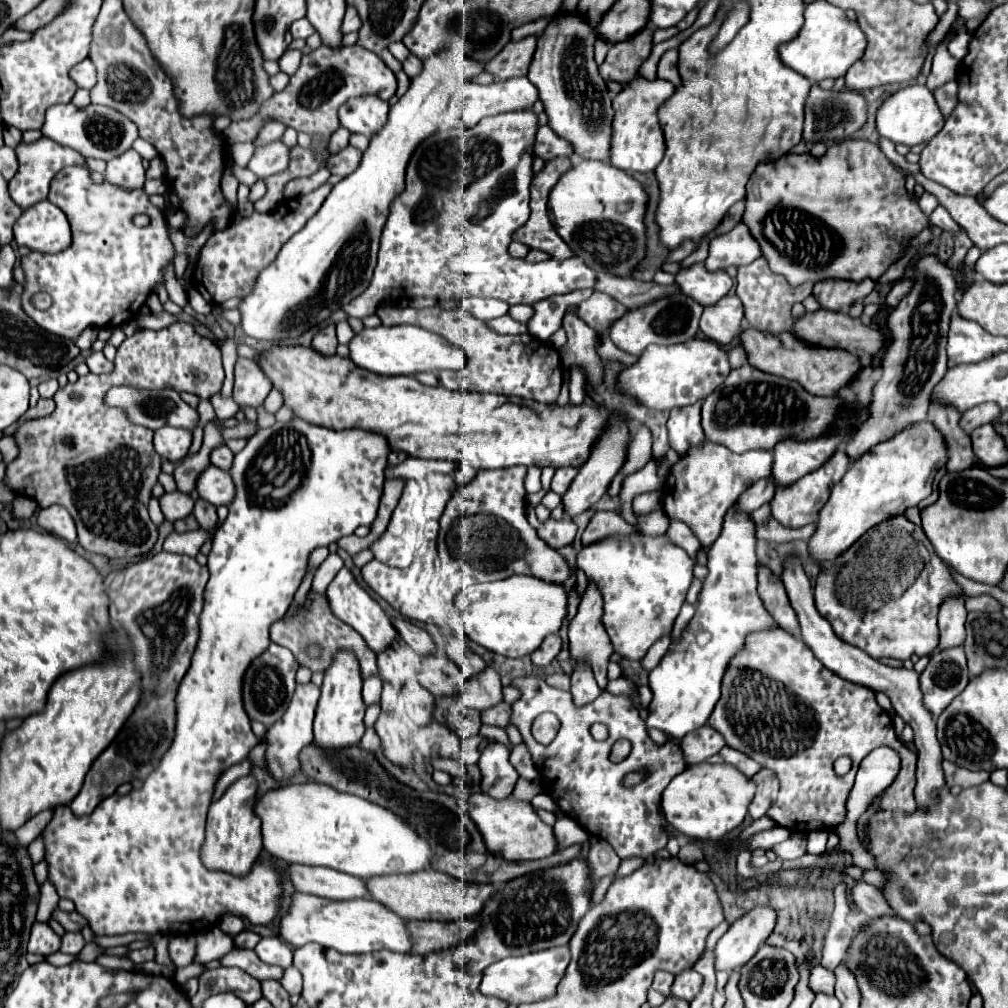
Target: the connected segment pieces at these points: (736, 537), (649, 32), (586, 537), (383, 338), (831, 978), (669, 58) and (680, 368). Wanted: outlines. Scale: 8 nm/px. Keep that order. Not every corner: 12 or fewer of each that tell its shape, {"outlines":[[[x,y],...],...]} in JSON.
{"outlines":[[[727,512],[697,612],[649,674],[647,728],[707,724],[757,594],[755,524]],[[655,26],[611,44],[599,72],[629,82],[647,60]],[[595,512],[583,532],[583,546],[635,528],[617,512]],[[419,326],[363,328],[351,360],[375,374],[463,370],[467,354]],[[821,964],[811,970],[811,988],[833,994],[835,974]],[[677,50],[663,52],[657,76],[679,86]],[[693,338],[649,346],[619,388],[649,408],[703,400],[727,352]]]}

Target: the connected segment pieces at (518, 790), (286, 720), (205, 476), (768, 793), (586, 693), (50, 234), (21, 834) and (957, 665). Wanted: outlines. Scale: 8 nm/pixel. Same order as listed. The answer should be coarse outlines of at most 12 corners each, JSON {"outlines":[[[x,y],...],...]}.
{"outlines":[[[519,778],[512,794],[517,800],[530,802],[541,786]],[[297,684],[287,712],[267,730],[277,780],[299,774],[313,740],[319,686]],[[209,466],[197,480],[197,492],[213,506],[235,498],[229,472]],[[771,770],[753,776],[757,794],[749,806],[753,820],[767,814],[779,792]],[[583,662],[571,674],[571,694],[577,706],[595,700],[603,690]],[[37,202],[15,222],[15,242],[57,254],[71,246],[63,210]],[[53,810],[39,812],[15,832],[21,846],[29,844],[49,824]],[[963,646],[933,654],[923,706],[939,716],[965,690]]]}

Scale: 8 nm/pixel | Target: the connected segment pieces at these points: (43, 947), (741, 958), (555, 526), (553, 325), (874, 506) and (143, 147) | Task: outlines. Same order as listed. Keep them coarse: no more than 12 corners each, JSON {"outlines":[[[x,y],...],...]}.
{"outlines":[[[35,922],[29,952],[55,954],[61,938],[47,922]],[[755,906],[723,934],[715,970],[741,970],[773,932],[777,914]],[[535,510],[527,520],[555,550],[571,544],[577,526],[569,518],[539,522]],[[591,290],[551,296],[533,306],[529,332],[547,340],[561,328],[567,306],[581,304]],[[929,420],[851,462],[819,512],[811,558],[833,560],[931,494],[947,464]],[[137,138],[133,144],[145,160],[151,160],[157,156],[149,142],[143,138]]]}

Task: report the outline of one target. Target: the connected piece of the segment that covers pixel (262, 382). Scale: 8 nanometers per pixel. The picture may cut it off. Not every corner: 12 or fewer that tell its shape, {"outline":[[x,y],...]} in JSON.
{"outline":[[239,356],[233,400],[259,408],[269,392],[263,370]]}

